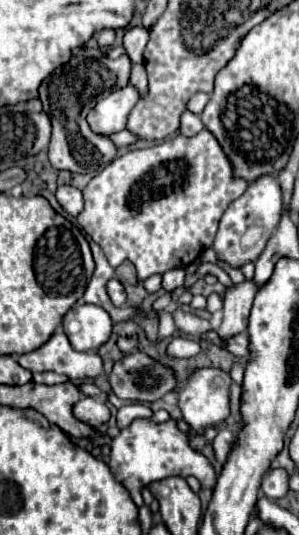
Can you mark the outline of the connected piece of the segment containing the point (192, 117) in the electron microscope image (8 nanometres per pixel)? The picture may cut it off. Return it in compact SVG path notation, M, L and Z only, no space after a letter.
M185 112L183 116L181 116L181 128L179 128L179 132L183 134L183 136L193 136L193 134L197 134L197 132L201 132L203 130L203 122L201 122L201 118L197 116L197 114L193 114L193 112Z

